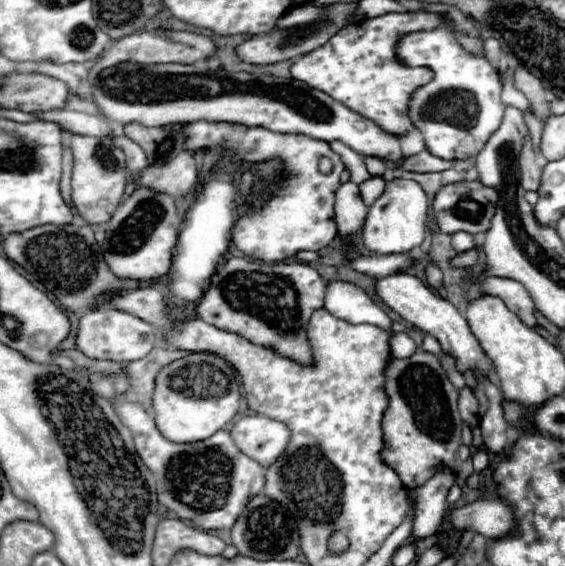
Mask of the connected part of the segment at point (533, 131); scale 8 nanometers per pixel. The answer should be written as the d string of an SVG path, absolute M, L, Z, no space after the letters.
M532 113L526 115L526 123L530 127L530 135L534 137L534 143L536 143L536 149L540 147L540 131L542 131L542 121L538 117L534 117Z

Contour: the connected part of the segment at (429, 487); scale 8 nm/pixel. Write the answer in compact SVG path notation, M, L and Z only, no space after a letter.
M444 467L422 487L412 491L416 497L416 517L412 535L416 539L434 535L440 529L446 515L446 495L456 483L456 479L458 471L454 467Z

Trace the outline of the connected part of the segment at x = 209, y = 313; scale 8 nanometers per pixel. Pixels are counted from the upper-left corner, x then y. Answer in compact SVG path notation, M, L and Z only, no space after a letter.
M230 257L218 265L196 313L206 323L240 333L252 343L268 345L298 363L308 363L312 353L306 341L306 325L310 315L324 307L324 297L326 281L306 263L262 263L246 257Z

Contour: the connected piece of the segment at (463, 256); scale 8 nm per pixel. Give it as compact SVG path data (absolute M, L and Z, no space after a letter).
M470 249L470 251L464 251L460 253L458 257L452 259L452 265L454 267L472 267L478 263L478 251L476 249Z

